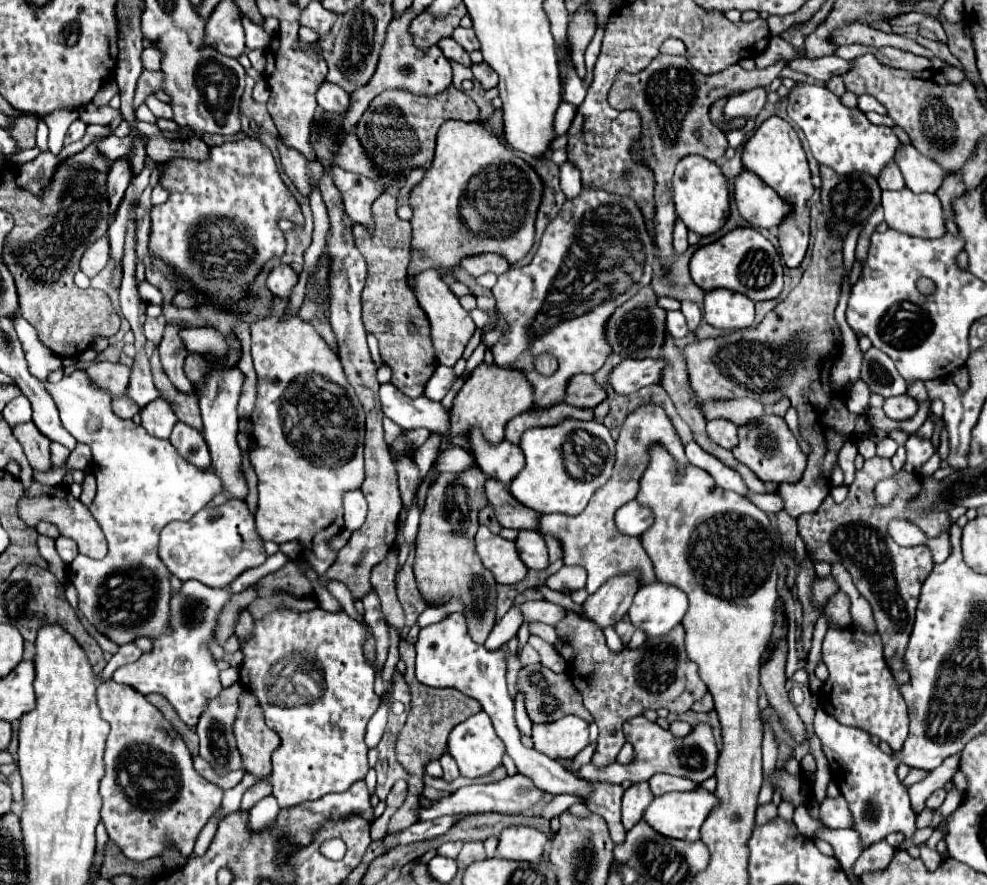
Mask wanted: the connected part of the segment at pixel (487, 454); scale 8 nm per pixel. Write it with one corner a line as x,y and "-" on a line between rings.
470,428
466,440
476,462
482,466
482,472
490,478
500,480
502,484
510,484
512,478
524,468
524,452
518,444
512,444
508,440
490,444
482,436
480,428

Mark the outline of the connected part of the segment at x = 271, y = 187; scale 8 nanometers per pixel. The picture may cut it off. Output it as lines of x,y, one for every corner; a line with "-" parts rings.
254,136
212,146
208,158
200,162
172,158
164,164
158,184
168,192
168,200
160,206
152,206
150,210
150,256
174,268
176,274
192,286
242,286
242,300
248,298
246,290
250,290
262,272
262,266
272,258
282,258
286,250
286,238
278,228
278,220
286,218
296,225
304,224
302,208
282,182
270,148

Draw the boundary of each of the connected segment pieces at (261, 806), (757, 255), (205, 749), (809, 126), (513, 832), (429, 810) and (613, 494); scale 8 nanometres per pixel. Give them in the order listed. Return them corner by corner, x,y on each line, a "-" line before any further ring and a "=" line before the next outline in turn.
272,794
262,798
256,806
250,808
250,828
252,830
260,830
264,826
272,826
278,810
280,810
278,800
=
736,228
722,238
718,238
712,244
700,246
692,258
690,258
690,276
702,290
714,290
714,288
728,288
734,292
746,294
750,300
772,300
782,292
782,264
776,248
766,240
760,232
754,228
=
240,682
222,688
222,692
216,698
208,700
208,704
204,706
204,712
202,712
202,716
200,716
198,724
196,724
196,734
200,738
200,756
206,762
210,762
210,766
218,774
244,768
240,752
236,748
234,732
232,732
232,724
234,724
234,718
236,718
236,712
238,712
238,698
240,698
242,692
244,692
244,688
242,688
=
796,84
788,94
788,116
802,128
816,162
840,176
864,172
878,178
900,144
888,126
870,124
864,112
844,106
824,84
=
528,826
504,828
500,834
498,856
506,860
538,862
544,854
546,842
548,842
548,836
536,828
528,828
=
514,774
514,776
506,776
500,782
494,784
472,784
466,788
456,790
454,794
434,800
428,806
420,806
418,808
418,820
432,820
444,814
476,814
476,812
504,812
504,814
520,814
530,810
534,804
538,804
540,800
544,800
546,792
542,788
538,788
528,776
522,774
=
642,406
634,410
620,430
620,436
616,440
616,466
612,472
612,478
608,484
598,488
594,496
590,498
590,504
586,510
578,516
562,516
562,514
544,514
538,520
538,532
550,534
556,538
564,552
564,564
566,566
582,566
588,572
588,584
586,590
592,594
596,592
610,576
620,576
626,572
638,572
640,574
640,586
646,586
656,580
652,560
644,552
640,538
628,538
614,526
614,512
624,506
626,502
636,498
638,492
638,480
648,464
648,446
660,442
664,448
670,450
670,454
676,458
678,466
686,466
688,460
684,456
684,444
680,442
670,418
660,406

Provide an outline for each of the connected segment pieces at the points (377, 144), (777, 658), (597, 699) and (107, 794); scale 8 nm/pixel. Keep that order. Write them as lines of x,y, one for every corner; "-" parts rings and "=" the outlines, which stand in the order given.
453,85
434,98
416,98
410,94
398,94
396,90
384,90
370,102
366,112
362,114
356,126
356,134
374,168
380,172
380,180
386,188
398,176
408,176
414,168
430,168
434,158
436,132
444,120
458,118
470,122
478,116
480,108
476,106
476,102
466,92
454,88
=
780,638
774,642
770,656
766,658
766,662
762,664
760,670
760,682
762,682
762,690
768,696
768,702
772,708
776,708
776,712
780,714
782,722
786,724
788,732
802,742
806,738
806,730
804,724
800,720
800,716
796,714
794,706
788,700
788,692
784,688
786,678
784,678
784,666
786,666
786,638
=
568,612
568,616
554,628
558,638
566,638
576,650
576,658
570,670
576,672
580,682
574,682
574,686
580,690
584,706
590,710
594,722
600,728
598,746
592,756
596,766
606,766
616,760
620,748
626,742
622,724
628,718
642,714
646,708
668,708
670,712
682,714
706,694
706,684
702,684
698,676
698,666
686,656
682,626
674,628
670,636
662,636
662,640
646,640
638,650
630,652
624,648
620,654
612,654
608,650
600,628
582,624
574,612
=
114,680
102,682
98,706
102,718
110,722
104,754
106,774
100,782
102,820
110,840
132,860
162,854
166,842
172,842
182,856
190,856
202,826
222,804
224,790
194,770
182,736
140,692

